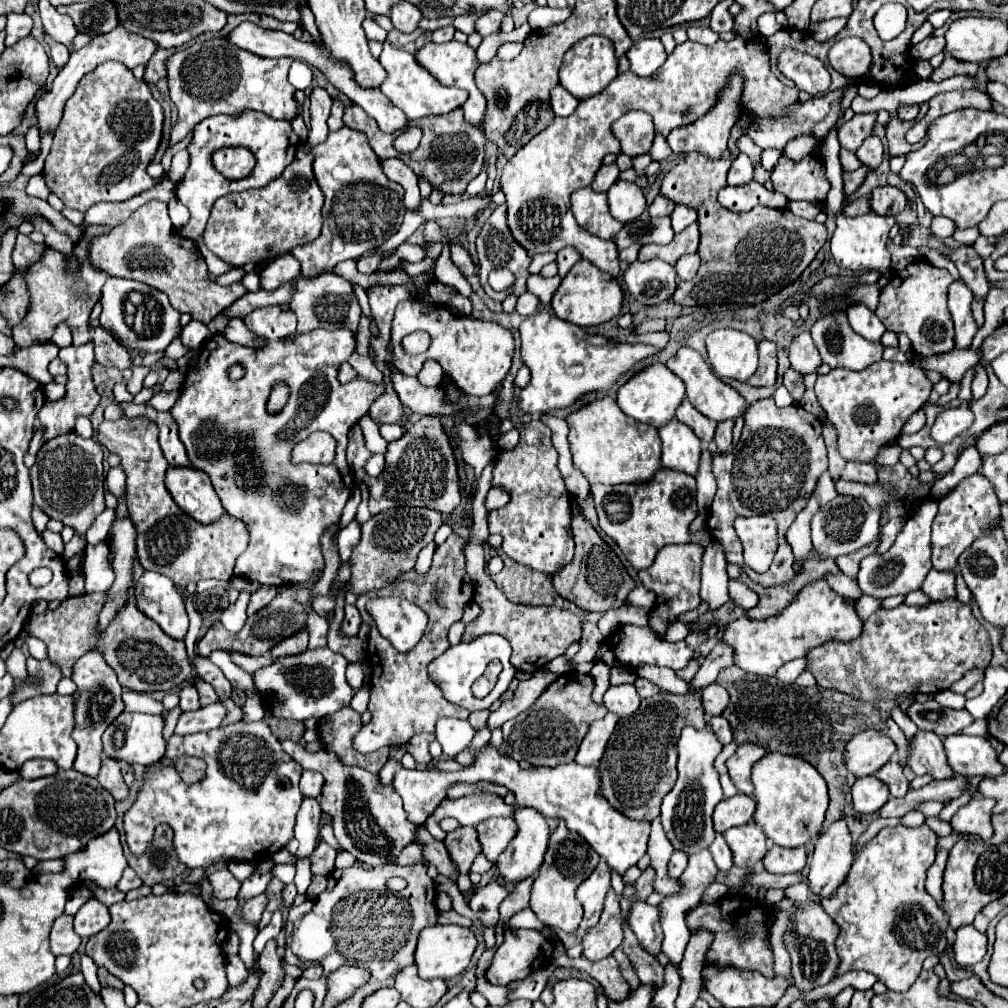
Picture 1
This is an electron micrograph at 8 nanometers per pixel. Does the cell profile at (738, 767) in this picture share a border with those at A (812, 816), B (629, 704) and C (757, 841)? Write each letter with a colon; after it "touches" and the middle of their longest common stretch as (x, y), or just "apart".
A: touches (751, 773)
B: apart
C: apart

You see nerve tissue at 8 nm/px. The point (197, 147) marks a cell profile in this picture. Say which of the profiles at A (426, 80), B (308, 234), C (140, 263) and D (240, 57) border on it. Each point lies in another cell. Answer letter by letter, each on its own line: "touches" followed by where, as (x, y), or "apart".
A: apart
B: touches (249, 188)
C: touches (183, 236)
D: touches (240, 111)

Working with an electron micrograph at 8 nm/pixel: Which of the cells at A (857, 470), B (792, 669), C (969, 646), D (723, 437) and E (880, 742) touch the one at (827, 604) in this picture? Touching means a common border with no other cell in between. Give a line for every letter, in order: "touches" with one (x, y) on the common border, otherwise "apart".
A: apart
B: touches (787, 662)
C: touches (837, 639)
D: apart
E: apart

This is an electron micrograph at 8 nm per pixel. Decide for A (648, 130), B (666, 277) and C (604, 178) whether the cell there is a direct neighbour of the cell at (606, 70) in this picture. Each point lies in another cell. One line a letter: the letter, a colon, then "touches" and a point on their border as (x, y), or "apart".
A: apart
B: apart
C: apart

